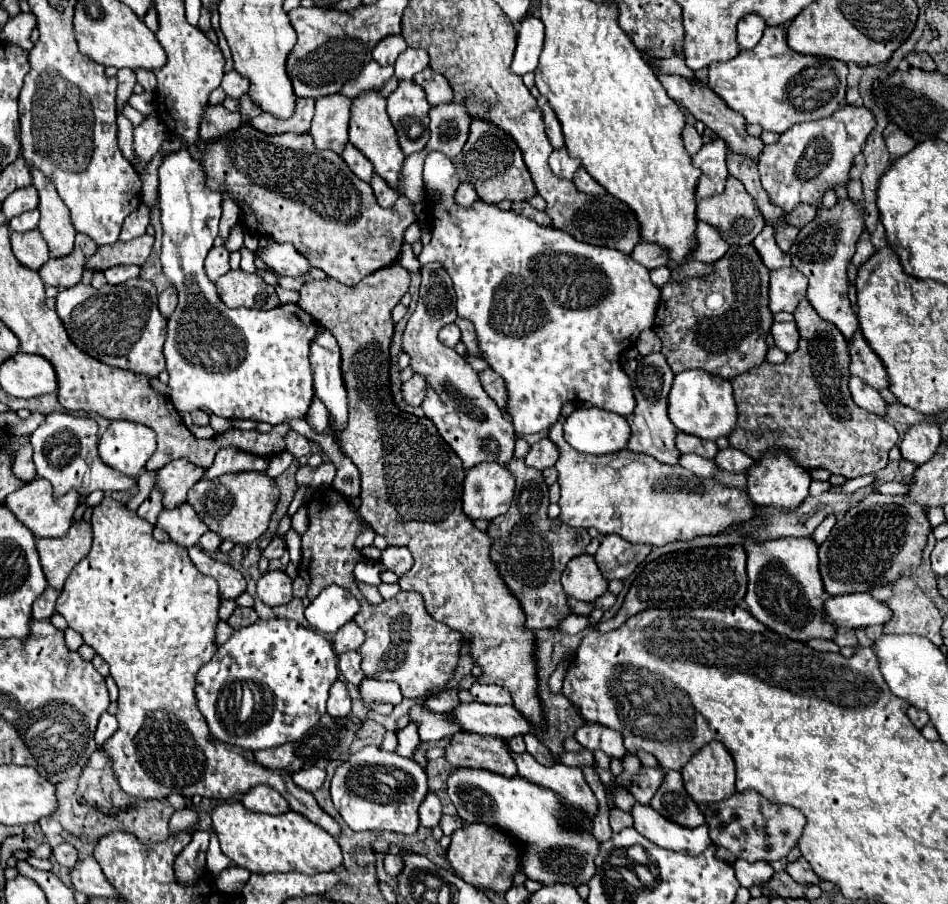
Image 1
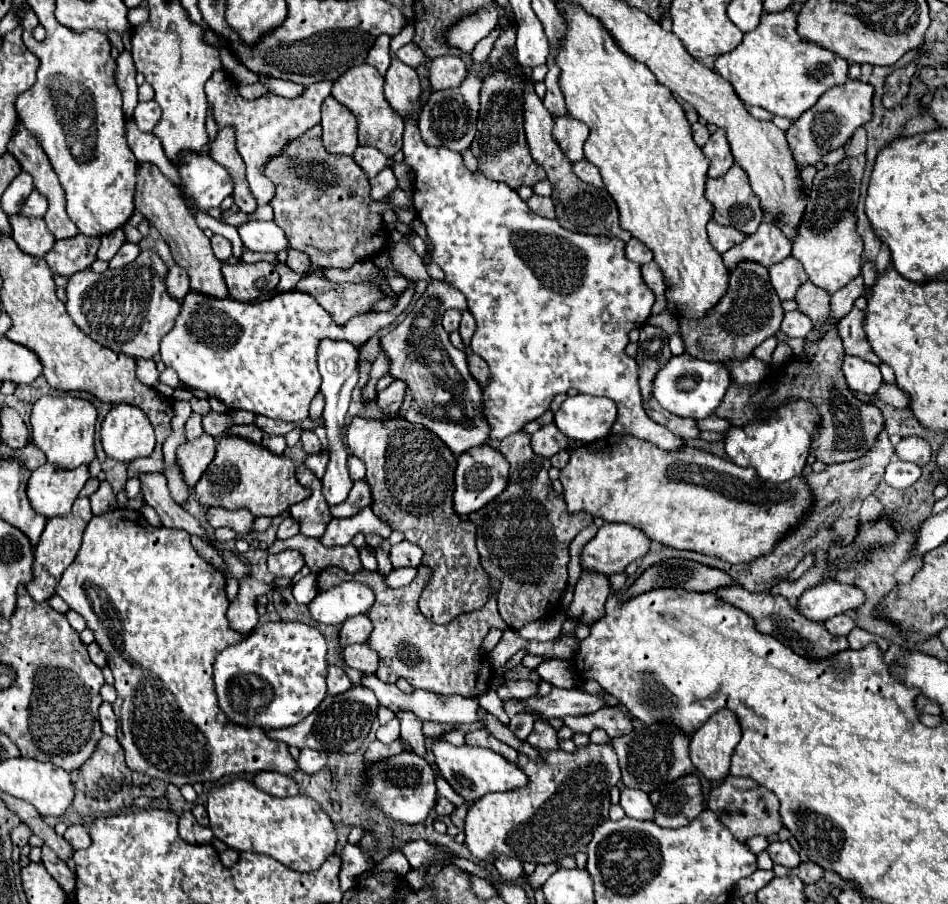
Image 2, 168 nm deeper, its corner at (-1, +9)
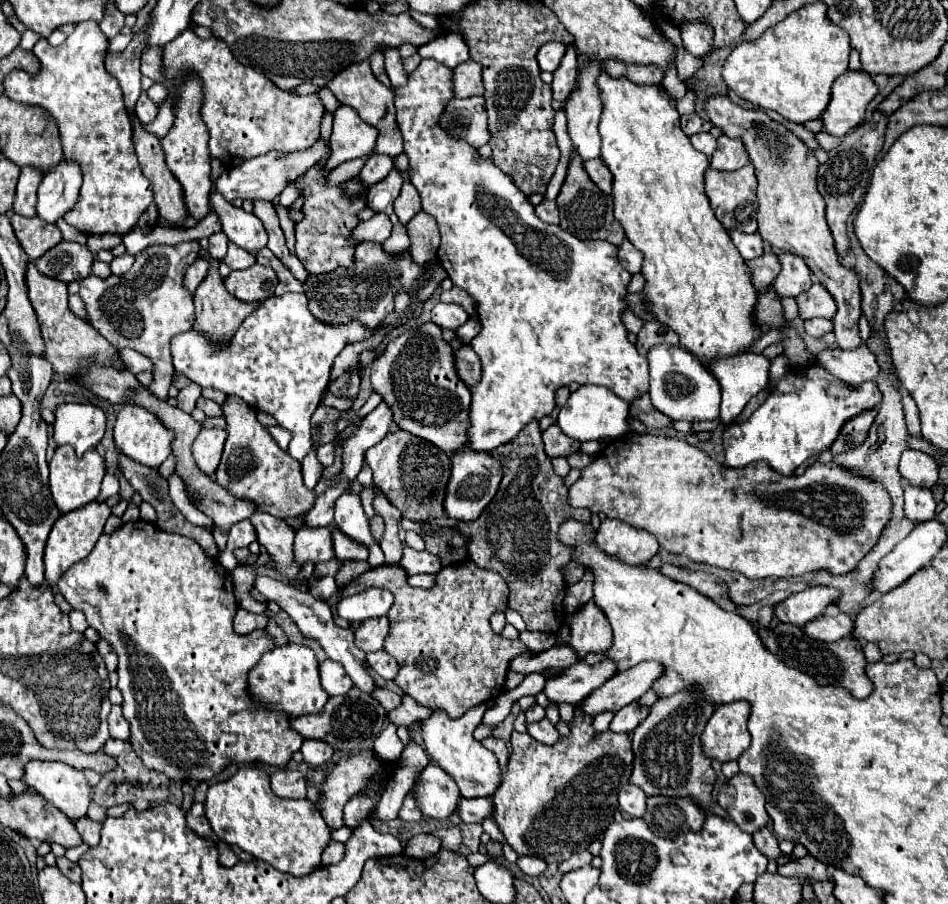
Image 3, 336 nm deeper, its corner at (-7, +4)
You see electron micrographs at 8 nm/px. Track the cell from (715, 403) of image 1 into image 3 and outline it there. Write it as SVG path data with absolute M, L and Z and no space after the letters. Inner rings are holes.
M653 345L647 351L649 359L649 395L663 415L669 419L693 421L713 421L719 417L721 387L719 381L705 369L705 365L687 349L677 345Z

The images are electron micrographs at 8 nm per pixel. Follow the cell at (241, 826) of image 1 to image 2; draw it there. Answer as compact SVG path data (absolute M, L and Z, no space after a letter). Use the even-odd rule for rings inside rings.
M235 780L209 792L207 812L211 822L209 828L215 838L237 852L265 854L299 872L315 870L323 860L335 854L337 834L329 816L315 800L303 794L293 798L273 798L259 792L251 782Z

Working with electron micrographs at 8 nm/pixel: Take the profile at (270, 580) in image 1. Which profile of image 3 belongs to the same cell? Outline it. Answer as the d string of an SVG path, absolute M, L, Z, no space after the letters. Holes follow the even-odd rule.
M303 527L297 531L297 541L295 541L295 553L297 561L307 563L321 563L329 561L335 557L333 551L333 537L331 537L331 527Z

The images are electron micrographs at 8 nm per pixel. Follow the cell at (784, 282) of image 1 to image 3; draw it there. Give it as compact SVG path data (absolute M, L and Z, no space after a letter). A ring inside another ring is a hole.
M775 251L781 263L781 273L775 279L775 291L779 297L797 297L811 287L811 273L805 261L789 251Z

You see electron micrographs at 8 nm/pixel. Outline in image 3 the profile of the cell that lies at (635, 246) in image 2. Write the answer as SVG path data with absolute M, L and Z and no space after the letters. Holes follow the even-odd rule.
M625 239L619 247L619 259L621 259L621 265L627 267L629 273L637 273L641 271L641 263L643 263L643 255L631 245L629 239Z

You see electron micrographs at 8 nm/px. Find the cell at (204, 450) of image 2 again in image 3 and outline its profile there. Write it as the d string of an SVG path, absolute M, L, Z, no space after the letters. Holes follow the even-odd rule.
M201 429L199 431L191 451L193 451L193 457L199 465L199 469L205 475L213 475L217 471L225 437L227 437L225 429Z

